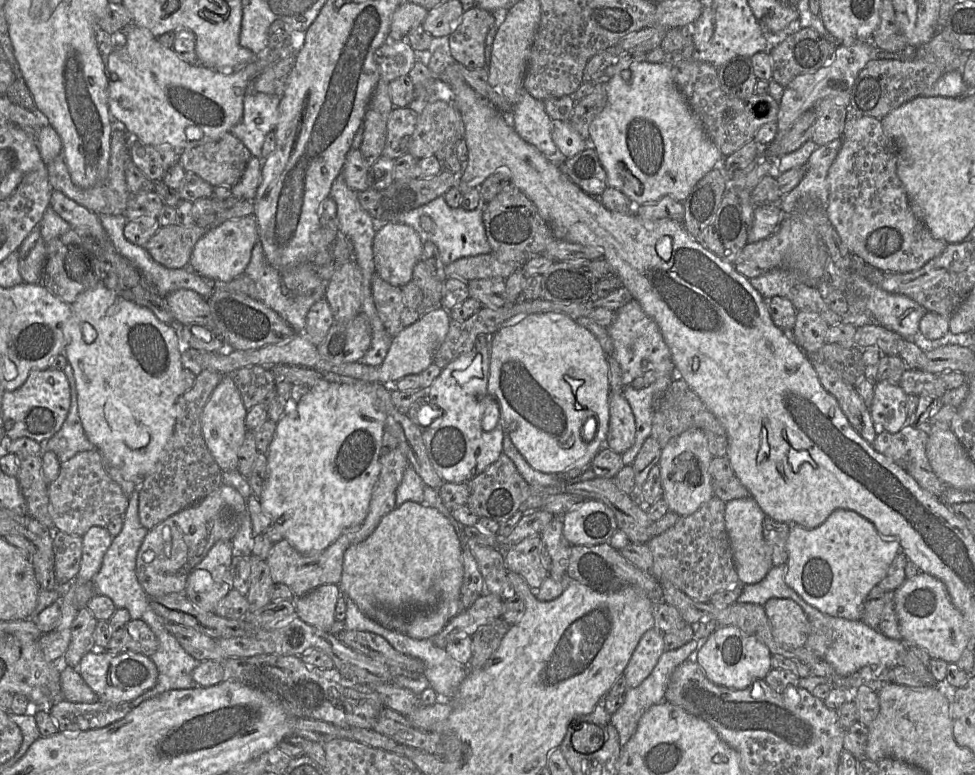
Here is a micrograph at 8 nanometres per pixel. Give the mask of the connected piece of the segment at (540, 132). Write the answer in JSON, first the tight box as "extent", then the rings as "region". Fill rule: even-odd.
{"extent":[507,89,558,156],"region":[[[522,89],[512,114],[507,116],[518,135],[537,147],[545,156],[557,151],[558,148],[551,137],[553,121],[546,113],[542,100],[534,98]]]}

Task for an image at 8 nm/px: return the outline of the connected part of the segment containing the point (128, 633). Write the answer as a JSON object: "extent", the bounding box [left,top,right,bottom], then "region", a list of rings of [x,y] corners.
{"extent":[121,619,158,656],"region":[[[131,619],[121,639],[121,653],[138,653],[152,656],[158,649],[158,640],[142,620]]]}

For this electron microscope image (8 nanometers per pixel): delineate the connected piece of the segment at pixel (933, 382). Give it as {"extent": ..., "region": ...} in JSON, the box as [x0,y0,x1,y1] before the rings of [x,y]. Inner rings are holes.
{"extent":[899,369,948,399],"region":[[[907,369],[901,376],[899,385],[907,395],[929,396],[940,399],[948,390],[940,375],[923,370]]]}

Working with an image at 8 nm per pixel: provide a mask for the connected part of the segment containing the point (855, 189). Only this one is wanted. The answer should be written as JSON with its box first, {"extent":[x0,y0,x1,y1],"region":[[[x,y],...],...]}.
{"extent":[826,116,948,273],"region":[[[860,116],[846,121],[841,142],[839,153],[827,175],[829,195],[826,214],[850,254],[872,268],[892,273],[918,270],[940,255],[948,244],[934,239],[911,211],[906,191],[897,175],[896,148],[884,133],[881,119]]]}

